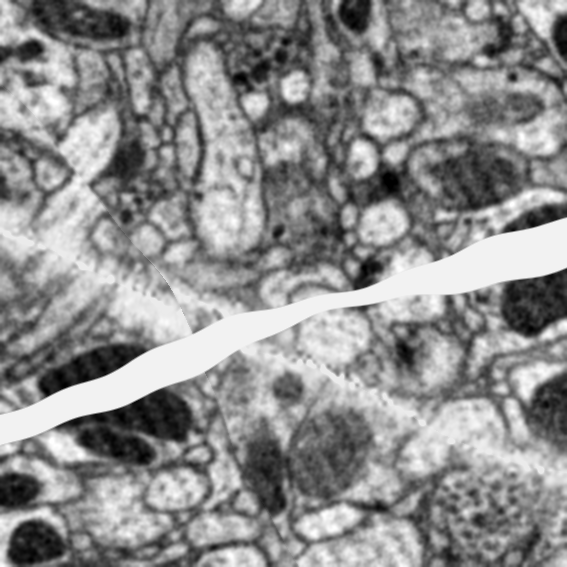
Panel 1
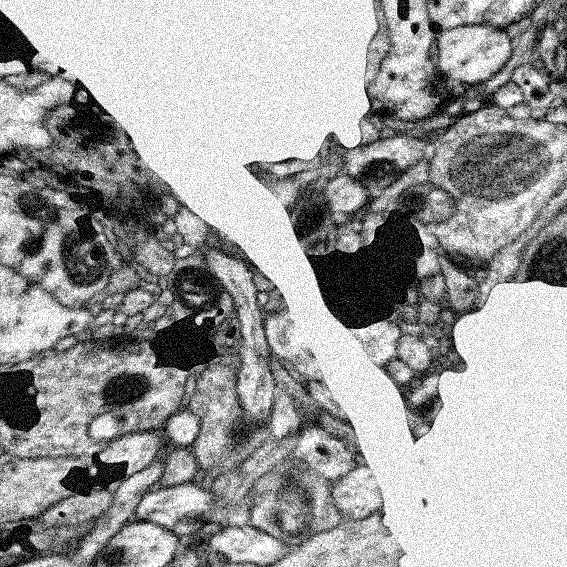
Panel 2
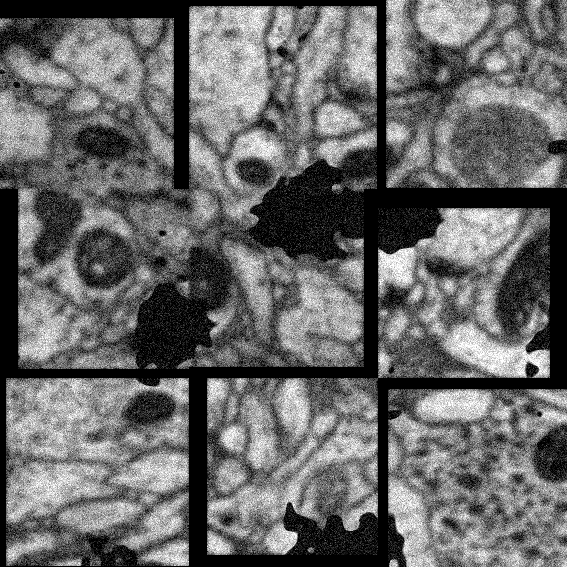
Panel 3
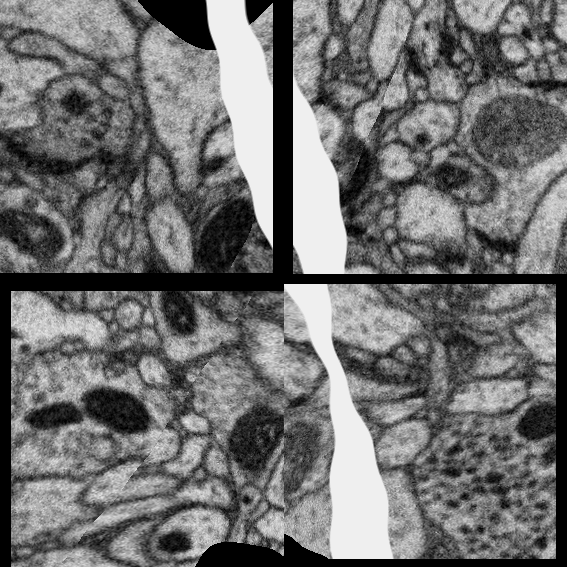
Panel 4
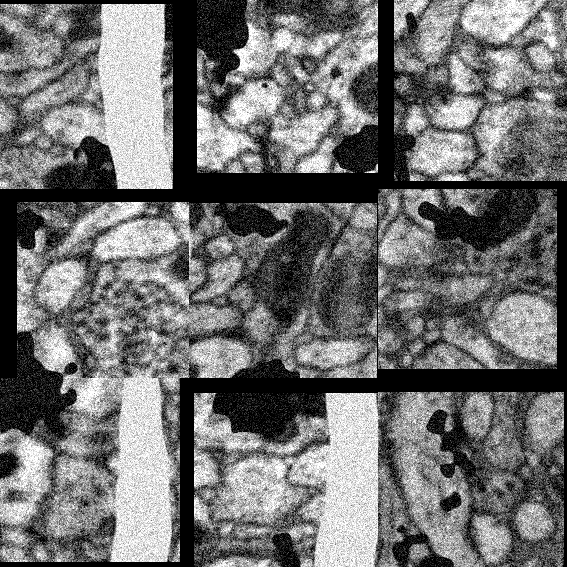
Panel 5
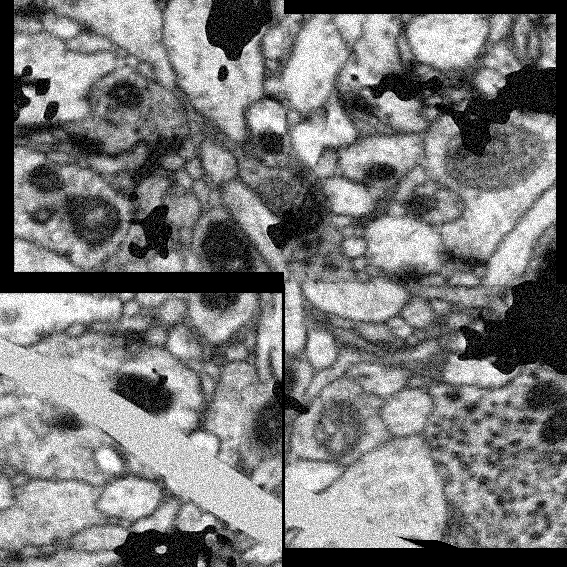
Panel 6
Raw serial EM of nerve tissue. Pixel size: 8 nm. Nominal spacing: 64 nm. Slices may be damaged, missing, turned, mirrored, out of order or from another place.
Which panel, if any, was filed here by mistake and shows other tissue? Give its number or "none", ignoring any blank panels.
none

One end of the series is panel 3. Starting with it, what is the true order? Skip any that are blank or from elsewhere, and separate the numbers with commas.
3, 2, 6, 4, 5, 1

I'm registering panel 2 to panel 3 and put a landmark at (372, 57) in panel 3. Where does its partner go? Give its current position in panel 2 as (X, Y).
(401, 82)

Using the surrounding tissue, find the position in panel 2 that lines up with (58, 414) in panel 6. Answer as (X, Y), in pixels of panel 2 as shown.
(55, 397)

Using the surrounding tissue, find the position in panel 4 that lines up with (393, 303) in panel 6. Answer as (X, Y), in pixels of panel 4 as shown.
(398, 329)

